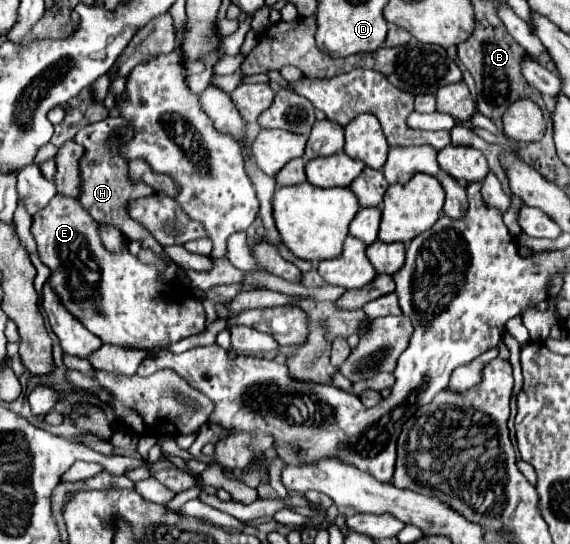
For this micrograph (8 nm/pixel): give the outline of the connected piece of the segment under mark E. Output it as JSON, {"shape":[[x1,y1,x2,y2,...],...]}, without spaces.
{"shape":[[56,194,44,210,34,214,34,222,30,230,38,244,40,260,50,268,48,284,60,298,62,306,76,320,80,320,90,332,94,332,104,344,114,344,126,350,152,350,204,332,206,314,202,302,192,298,190,288,184,288,180,282,160,284,158,270,154,266,142,264,128,250,122,254,108,252,100,242,98,222,92,220,92,216,88,216,82,210,76,198]]}

